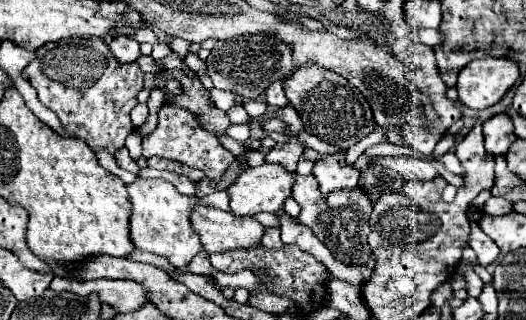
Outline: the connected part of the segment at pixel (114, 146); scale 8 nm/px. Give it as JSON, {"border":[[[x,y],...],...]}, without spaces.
{"border":[[[44,46],[36,50],[38,60],[26,66],[24,74],[38,92],[38,100],[56,112],[66,132],[86,140],[92,150],[108,150],[114,154],[124,146],[126,136],[134,130],[130,110],[138,104],[136,94],[144,88],[144,72],[136,62],[118,64],[116,58],[106,52],[78,48],[74,54],[62,46]]]}

